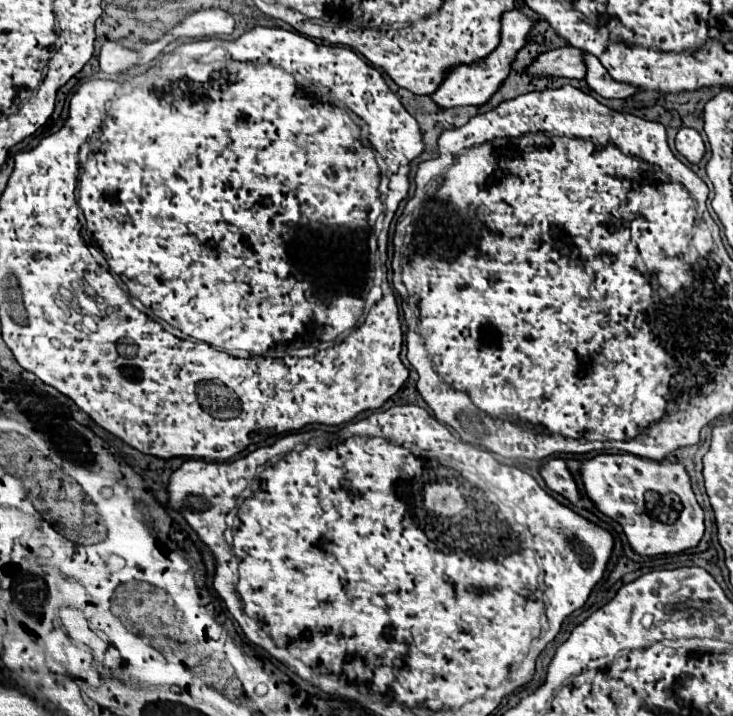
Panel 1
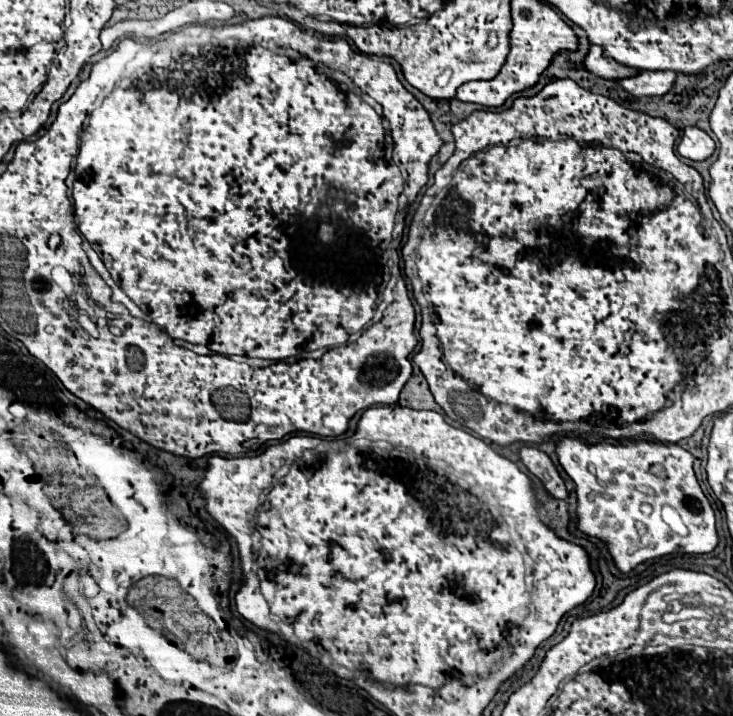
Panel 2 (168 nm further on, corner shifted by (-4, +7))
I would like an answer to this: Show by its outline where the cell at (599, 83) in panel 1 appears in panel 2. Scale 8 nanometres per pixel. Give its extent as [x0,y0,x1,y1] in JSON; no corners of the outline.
[618,72,674,96]

